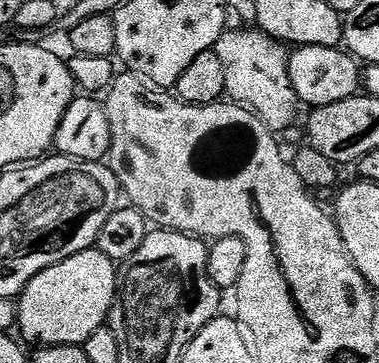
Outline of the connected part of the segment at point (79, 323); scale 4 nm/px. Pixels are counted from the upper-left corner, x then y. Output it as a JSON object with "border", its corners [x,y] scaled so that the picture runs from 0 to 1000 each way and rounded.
{"border":[[[259,680],[227,686],[203,702],[182,702],[182,713],[161,713],[161,725],[100,752],[50,810],[45,821],[47,926],[63,942],[84,939],[84,953],[92,956],[119,950],[219,953],[224,934],[235,934],[235,923],[245,923],[245,912],[274,904],[277,887],[290,876],[306,793],[306,722],[288,716]]]}

